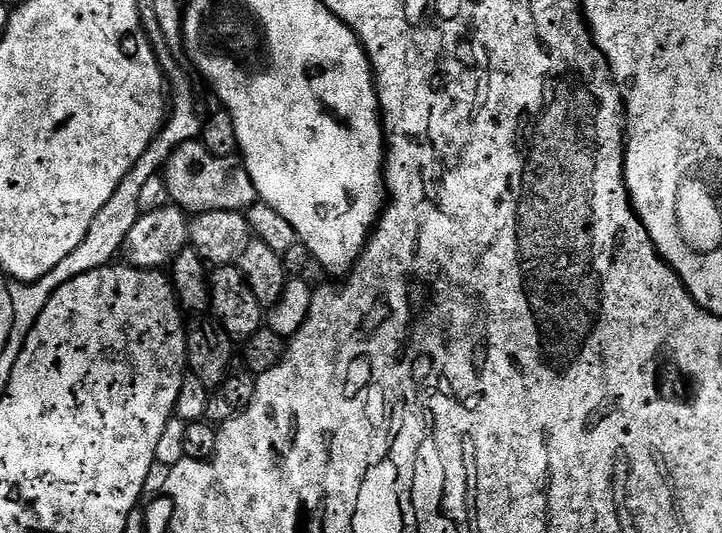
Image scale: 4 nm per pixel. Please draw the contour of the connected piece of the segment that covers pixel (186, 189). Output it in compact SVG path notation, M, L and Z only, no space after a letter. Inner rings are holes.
M188 140L173 150L164 164L162 175L170 190L170 201L185 213L199 214L210 210L244 212L257 203L256 187L243 163L236 156L215 156L199 140Z

